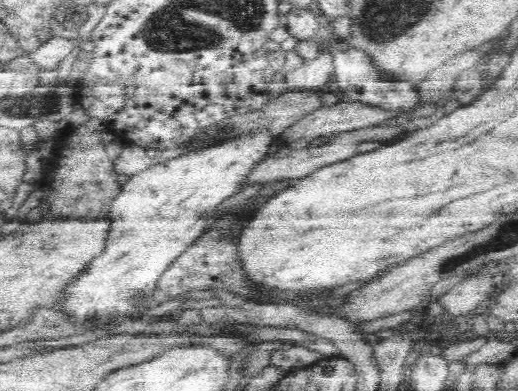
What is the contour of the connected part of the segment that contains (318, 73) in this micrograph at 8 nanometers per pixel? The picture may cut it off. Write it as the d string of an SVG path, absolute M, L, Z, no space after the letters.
M319 52L316 59L304 62L301 67L284 75L283 79L290 90L317 90L330 83L330 77L334 73L332 56L326 52Z

